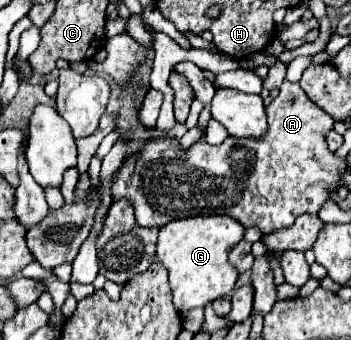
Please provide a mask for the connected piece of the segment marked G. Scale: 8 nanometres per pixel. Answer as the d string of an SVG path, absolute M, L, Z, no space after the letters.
M217 215L217 219L179 219L159 229L157 259L169 273L173 305L181 315L233 291L239 273L227 263L227 255L241 241L243 231L235 219L225 219L225 215Z

